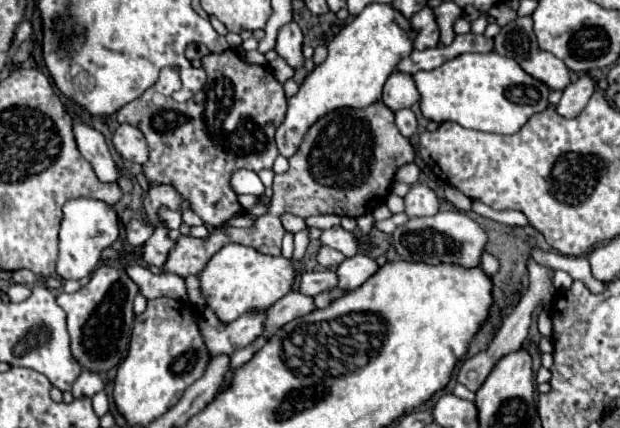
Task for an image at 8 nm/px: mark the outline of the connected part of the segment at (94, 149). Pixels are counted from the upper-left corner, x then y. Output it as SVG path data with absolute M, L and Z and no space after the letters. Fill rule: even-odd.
M73 121L73 133L75 133L75 141L77 141L81 155L93 165L99 181L105 181L105 183L117 181L117 177L119 177L117 167L107 149L103 133L99 133L97 129L93 129L85 123L79 123L79 121Z

